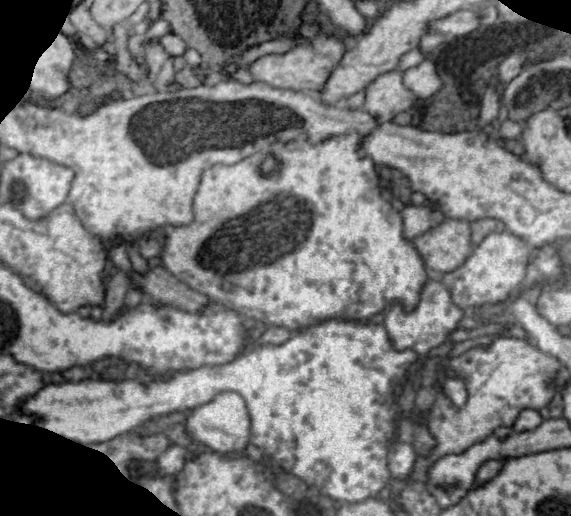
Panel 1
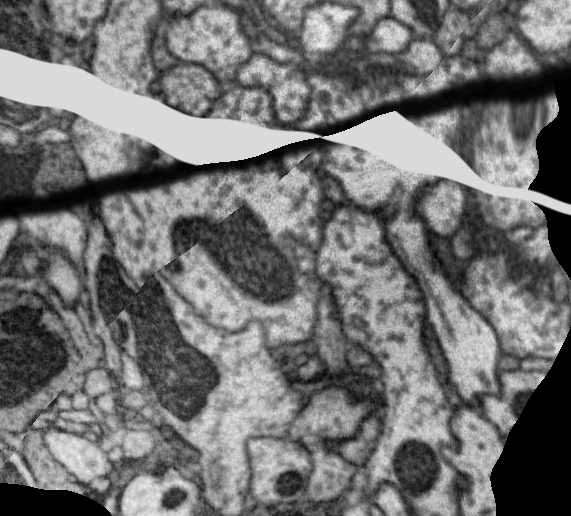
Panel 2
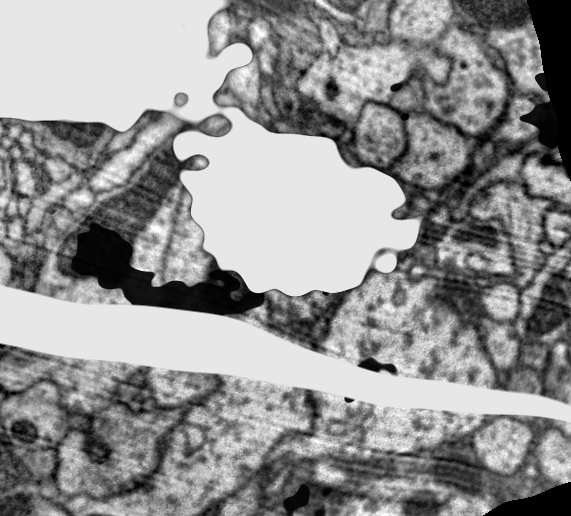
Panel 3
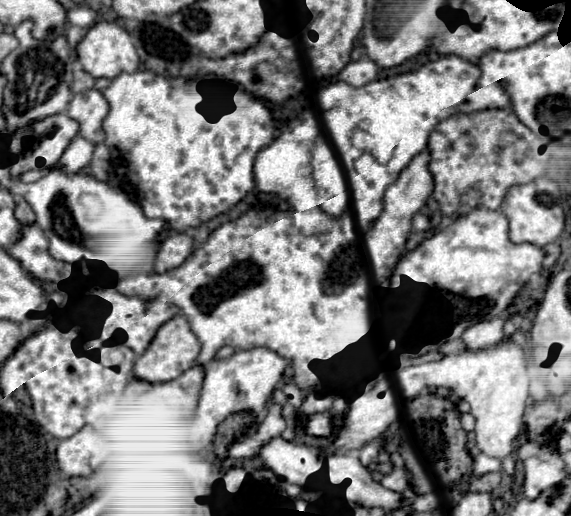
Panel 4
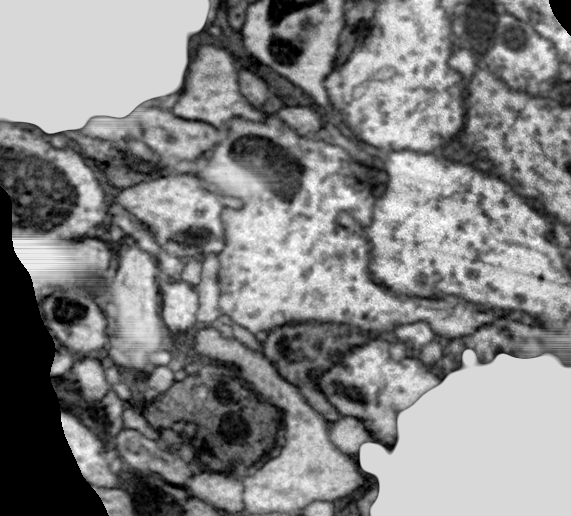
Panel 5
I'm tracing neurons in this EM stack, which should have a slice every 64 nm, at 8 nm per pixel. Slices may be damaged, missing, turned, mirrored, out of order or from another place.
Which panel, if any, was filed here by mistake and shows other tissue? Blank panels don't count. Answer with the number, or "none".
none

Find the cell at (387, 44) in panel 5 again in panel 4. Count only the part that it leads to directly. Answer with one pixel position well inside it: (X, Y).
(191, 153)

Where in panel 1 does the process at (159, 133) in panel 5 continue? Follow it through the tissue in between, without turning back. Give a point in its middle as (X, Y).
(444, 247)

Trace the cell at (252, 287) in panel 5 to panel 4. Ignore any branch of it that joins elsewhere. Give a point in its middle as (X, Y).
(324, 288)

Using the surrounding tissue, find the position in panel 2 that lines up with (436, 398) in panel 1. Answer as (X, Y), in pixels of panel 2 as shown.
(344, 36)

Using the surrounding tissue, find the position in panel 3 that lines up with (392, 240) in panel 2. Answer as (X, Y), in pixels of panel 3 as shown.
(283, 441)

